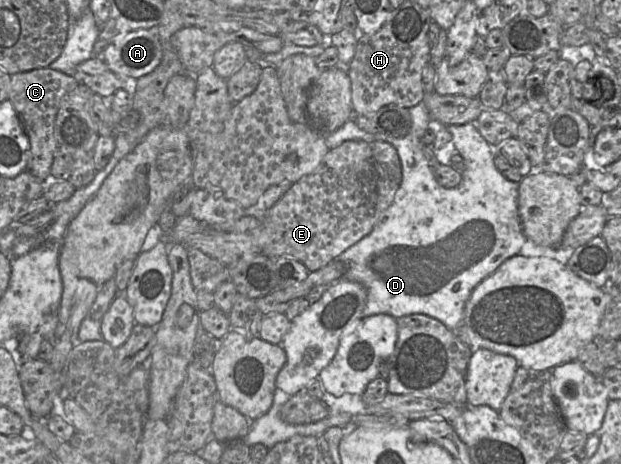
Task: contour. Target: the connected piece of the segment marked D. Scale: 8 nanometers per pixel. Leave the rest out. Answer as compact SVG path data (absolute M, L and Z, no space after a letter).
M421 101L410 109L411 129L403 137L370 134L361 130L354 119L326 134L329 150L348 140L384 141L398 152L402 165L402 179L392 204L381 214L371 232L338 257L345 266L344 279L362 284L367 292L364 316L388 314L398 319L410 314L424 314L442 322L448 329L456 329L462 322L467 301L473 290L491 275L506 259L520 255L526 237L518 212L519 183L506 179L495 167L487 141L473 122L450 125L453 144L464 160L462 180L454 188L444 188L436 181L423 154L423 135L427 130L437 132L437 121L431 119Z

